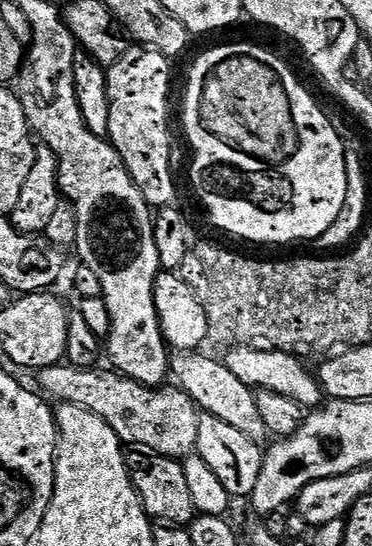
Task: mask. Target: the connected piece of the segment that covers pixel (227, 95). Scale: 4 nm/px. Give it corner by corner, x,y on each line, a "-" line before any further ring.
222,44
219,48
210,48
194,64
190,72
190,81
186,84
186,101
182,104
182,124
186,127
186,140
194,151
194,161
190,164
190,180
194,183
194,192
200,203
206,207
210,220
222,232
230,236
239,236
242,240
251,240
254,244
294,244
297,240
317,241
336,222
348,194
348,174
346,173
346,144
334,124
322,113
314,96
298,81
298,76
277,56
266,48
257,48
254,44

